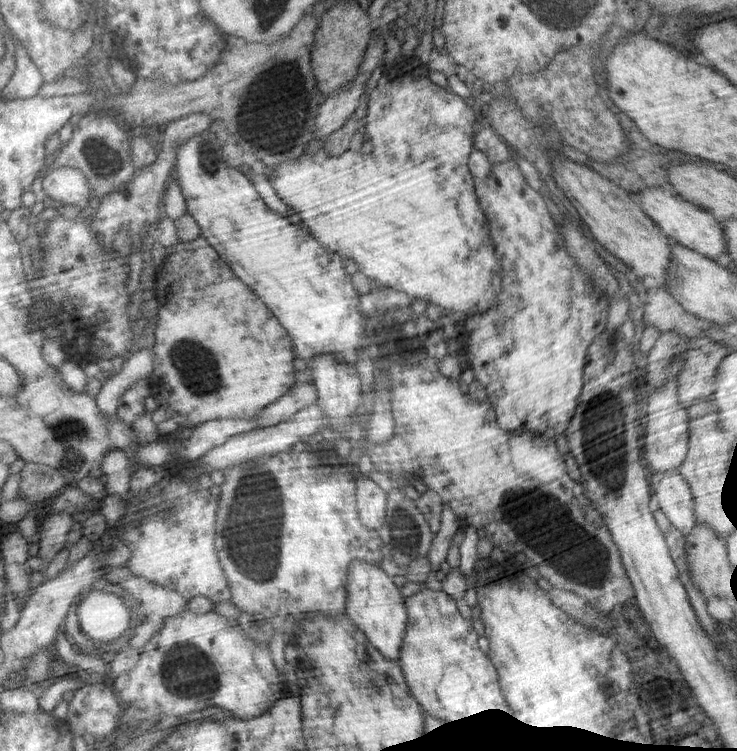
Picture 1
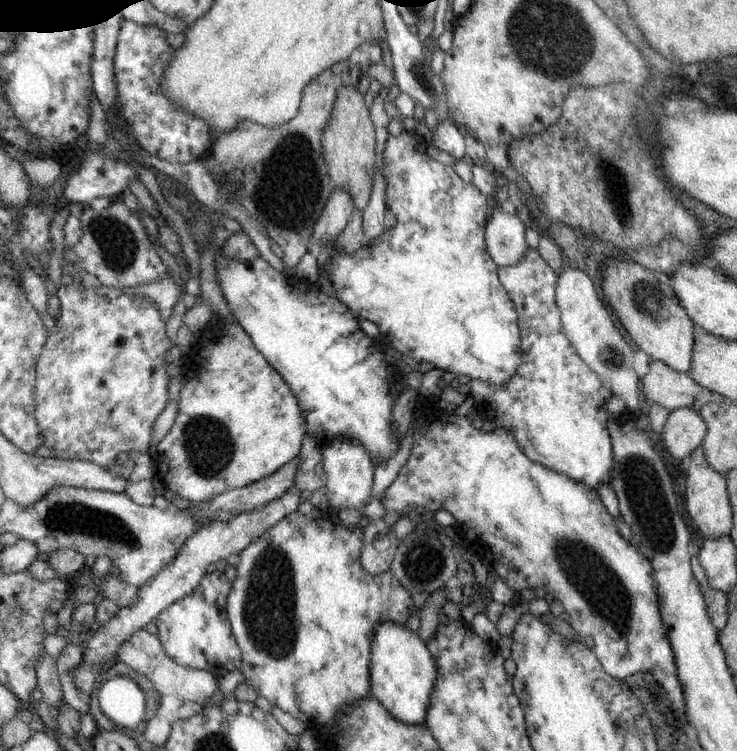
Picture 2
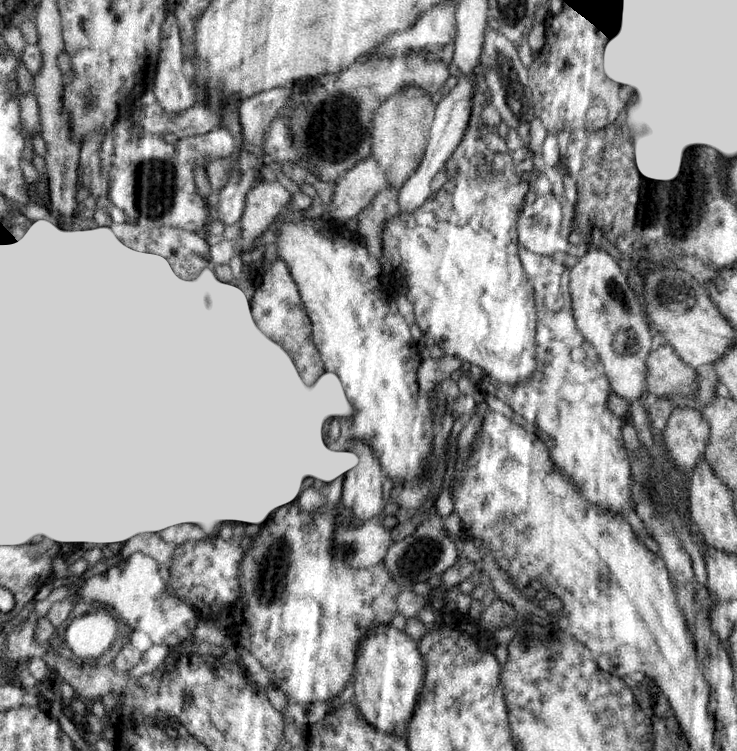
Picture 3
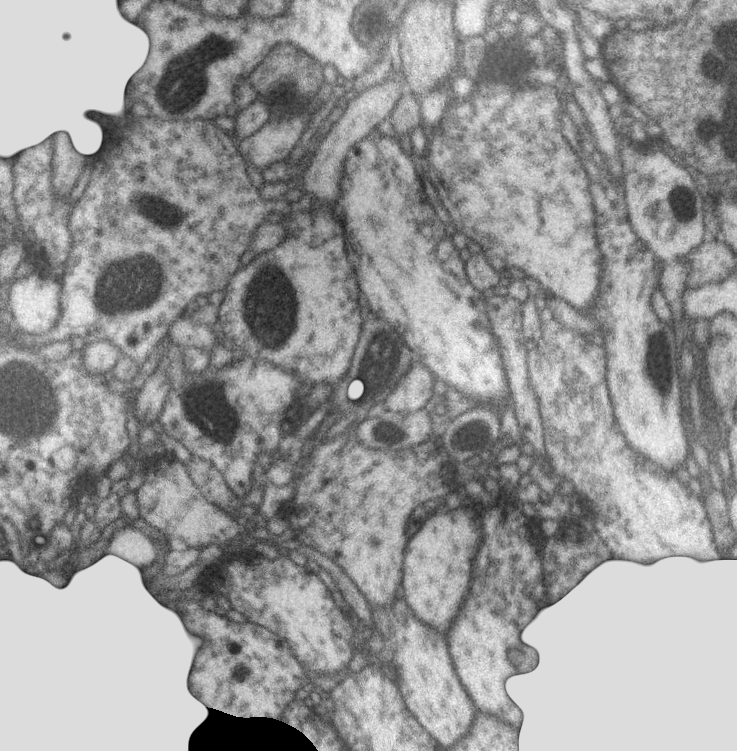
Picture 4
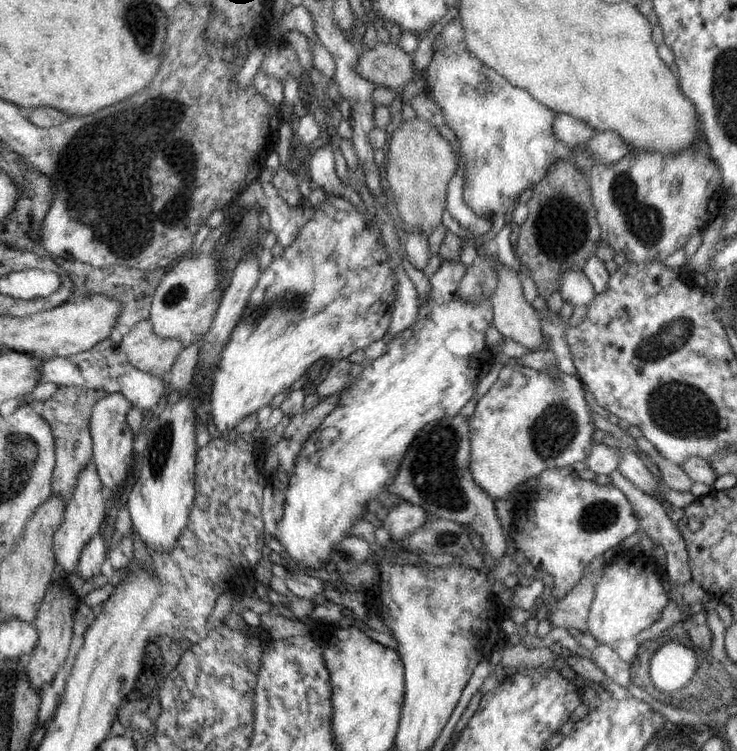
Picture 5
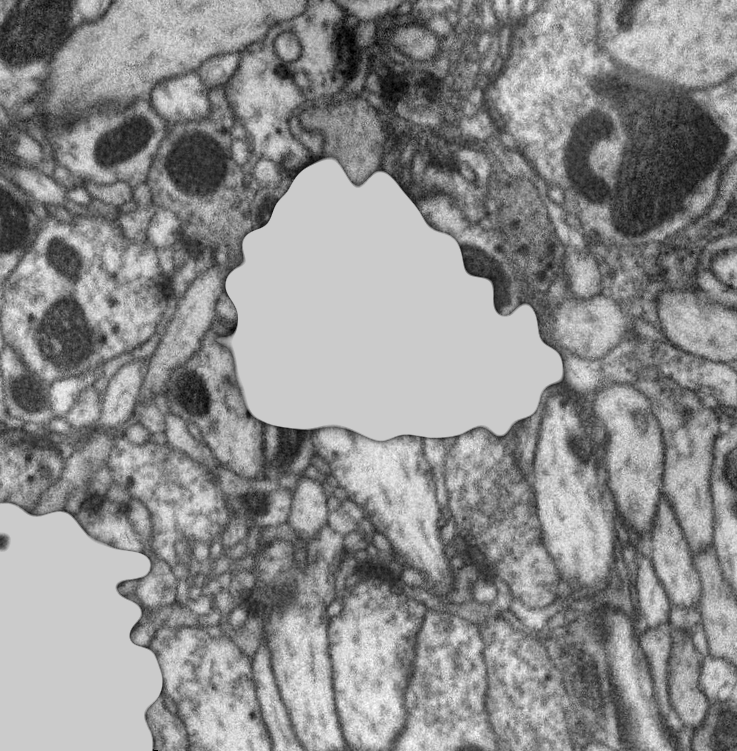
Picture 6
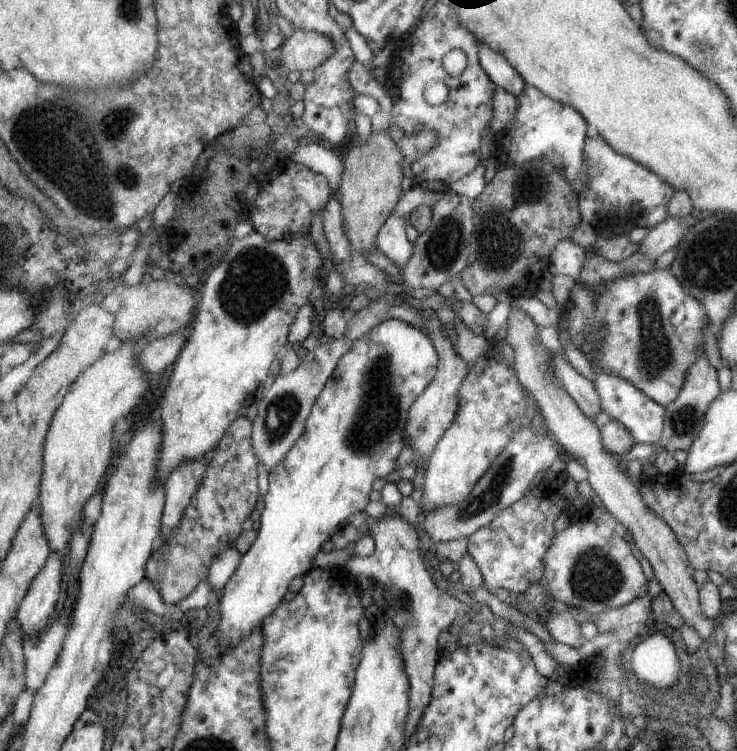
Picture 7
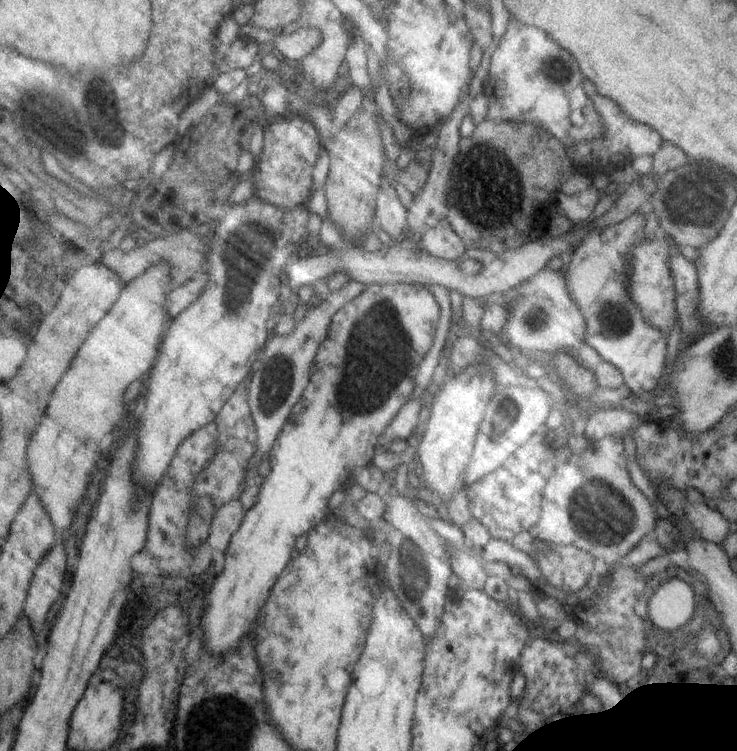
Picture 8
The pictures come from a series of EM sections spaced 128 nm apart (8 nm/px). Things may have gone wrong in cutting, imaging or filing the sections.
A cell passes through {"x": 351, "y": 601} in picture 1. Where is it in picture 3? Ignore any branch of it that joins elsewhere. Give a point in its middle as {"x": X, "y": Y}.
{"x": 388, "y": 667}

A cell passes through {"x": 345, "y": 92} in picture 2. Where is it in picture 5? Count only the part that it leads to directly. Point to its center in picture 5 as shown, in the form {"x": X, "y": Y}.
{"x": 420, "y": 161}

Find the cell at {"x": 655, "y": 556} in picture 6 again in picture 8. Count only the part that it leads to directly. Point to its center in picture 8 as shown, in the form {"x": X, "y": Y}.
{"x": 31, "y": 535}

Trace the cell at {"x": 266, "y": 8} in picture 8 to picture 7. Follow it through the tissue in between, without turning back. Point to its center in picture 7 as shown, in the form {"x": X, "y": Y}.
{"x": 304, "y": 51}

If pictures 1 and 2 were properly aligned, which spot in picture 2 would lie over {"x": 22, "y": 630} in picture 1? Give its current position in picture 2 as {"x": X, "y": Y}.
{"x": 50, "y": 707}

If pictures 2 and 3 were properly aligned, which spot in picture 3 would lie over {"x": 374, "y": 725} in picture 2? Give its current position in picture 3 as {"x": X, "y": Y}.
{"x": 344, "y": 709}

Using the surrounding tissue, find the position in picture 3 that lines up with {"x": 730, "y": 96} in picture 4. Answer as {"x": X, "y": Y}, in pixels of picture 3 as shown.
{"x": 660, "y": 189}

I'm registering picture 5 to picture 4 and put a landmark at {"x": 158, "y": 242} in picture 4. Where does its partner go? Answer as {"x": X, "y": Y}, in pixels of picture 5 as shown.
{"x": 661, "y": 374}

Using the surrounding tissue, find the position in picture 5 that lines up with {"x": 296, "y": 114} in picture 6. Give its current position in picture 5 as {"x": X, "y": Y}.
{"x": 472, "y": 163}

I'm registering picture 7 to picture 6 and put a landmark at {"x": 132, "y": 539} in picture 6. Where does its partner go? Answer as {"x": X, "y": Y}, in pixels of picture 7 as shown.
{"x": 569, "y": 562}

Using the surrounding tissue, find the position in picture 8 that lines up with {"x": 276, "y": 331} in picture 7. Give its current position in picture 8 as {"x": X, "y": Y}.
{"x": 273, "y": 284}

